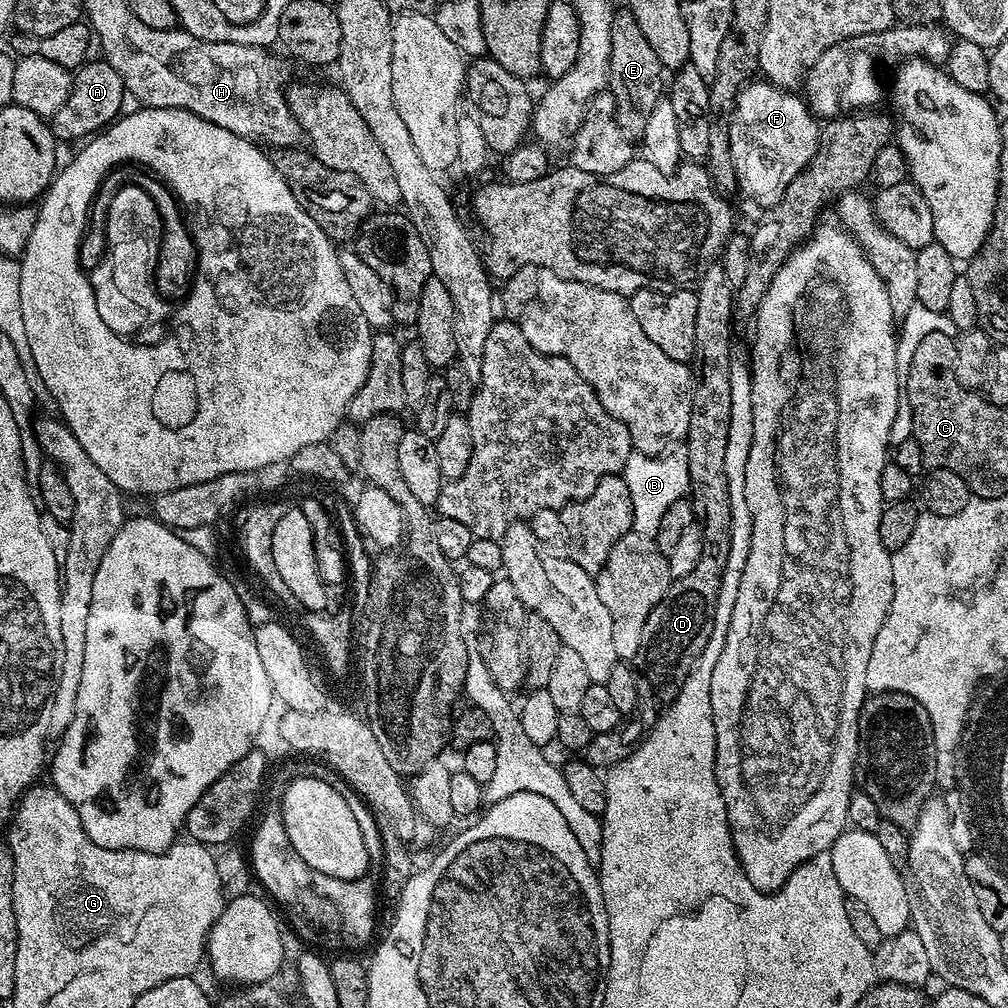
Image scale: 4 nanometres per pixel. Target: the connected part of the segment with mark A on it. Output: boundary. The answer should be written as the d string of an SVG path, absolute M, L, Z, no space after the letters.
M103 58L89 59L88 63L75 69L72 89L66 102L62 102L62 110L58 110L50 117L52 135L60 142L91 138L97 132L104 131L121 115L120 107L123 106L124 100L126 101L126 89L118 70L114 70L114 66L110 66Z

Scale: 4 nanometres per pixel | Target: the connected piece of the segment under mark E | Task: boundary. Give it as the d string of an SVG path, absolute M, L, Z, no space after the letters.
M627 10L617 11L612 18L608 88L610 89L610 95L616 99L616 120L620 123L624 135L629 138L643 137L644 127L650 118L650 110L654 110L654 106L665 95L666 70L658 62L658 54L654 54L650 42L646 42L646 34L642 34L642 30L638 26L638 18L634 18L634 14Z

